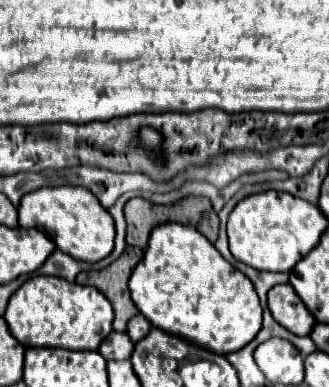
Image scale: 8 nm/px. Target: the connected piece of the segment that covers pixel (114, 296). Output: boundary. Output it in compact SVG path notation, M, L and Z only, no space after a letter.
M126 246L126 250L122 252L122 258L118 258L118 262L112 262L104 270L90 272L90 276L88 276L88 284L98 288L112 302L112 308L116 314L114 316L116 332L126 332L128 320L138 314L138 308L130 298L128 278L132 274L134 266L142 260L142 256L144 256L142 248Z

